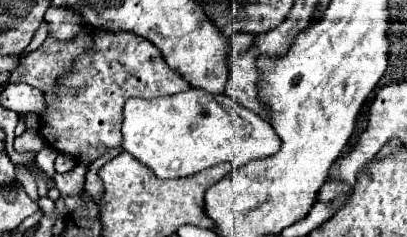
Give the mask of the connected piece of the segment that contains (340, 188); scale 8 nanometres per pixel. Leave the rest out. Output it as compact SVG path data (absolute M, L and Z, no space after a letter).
M326 181L324 187L318 193L318 201L330 203L330 201L334 201L334 199L346 195L346 193L350 193L350 189L346 187L346 183L330 183L330 181Z

